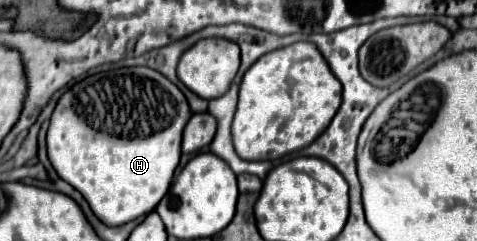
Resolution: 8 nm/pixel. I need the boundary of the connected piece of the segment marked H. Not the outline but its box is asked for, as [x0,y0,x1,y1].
[47,67,191,225]

